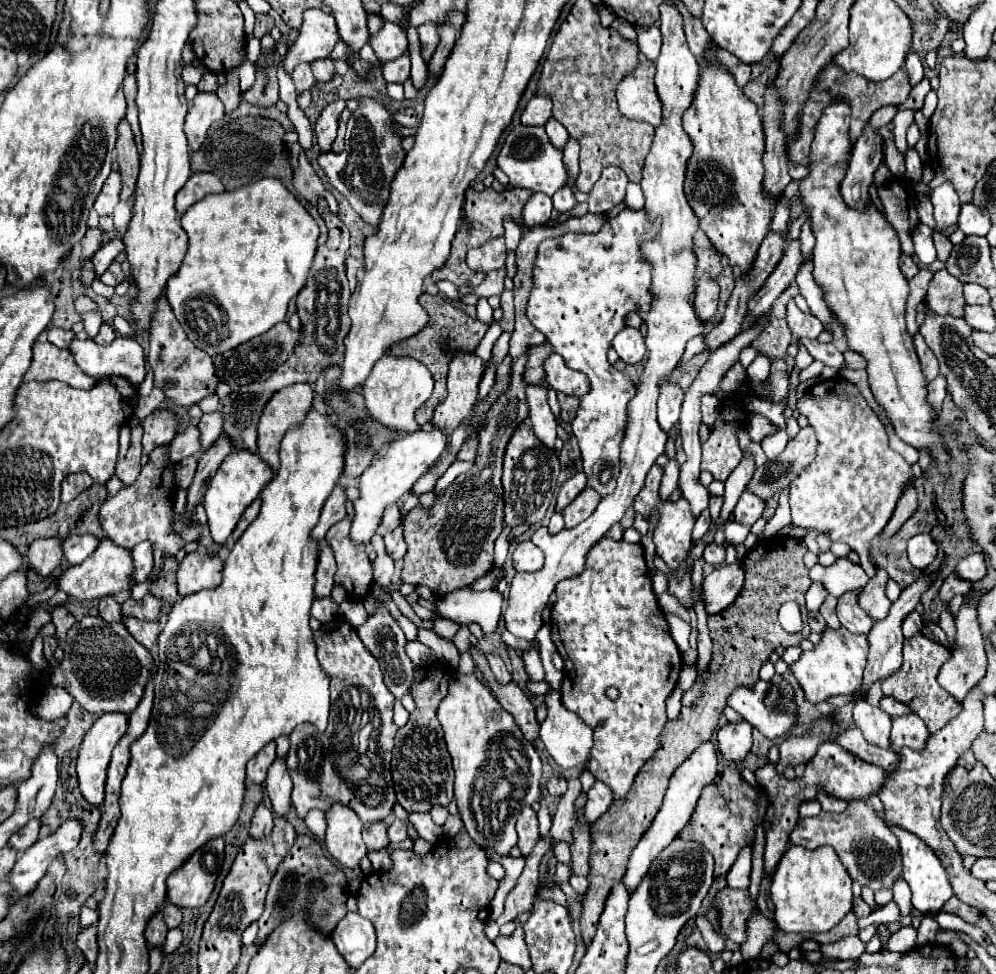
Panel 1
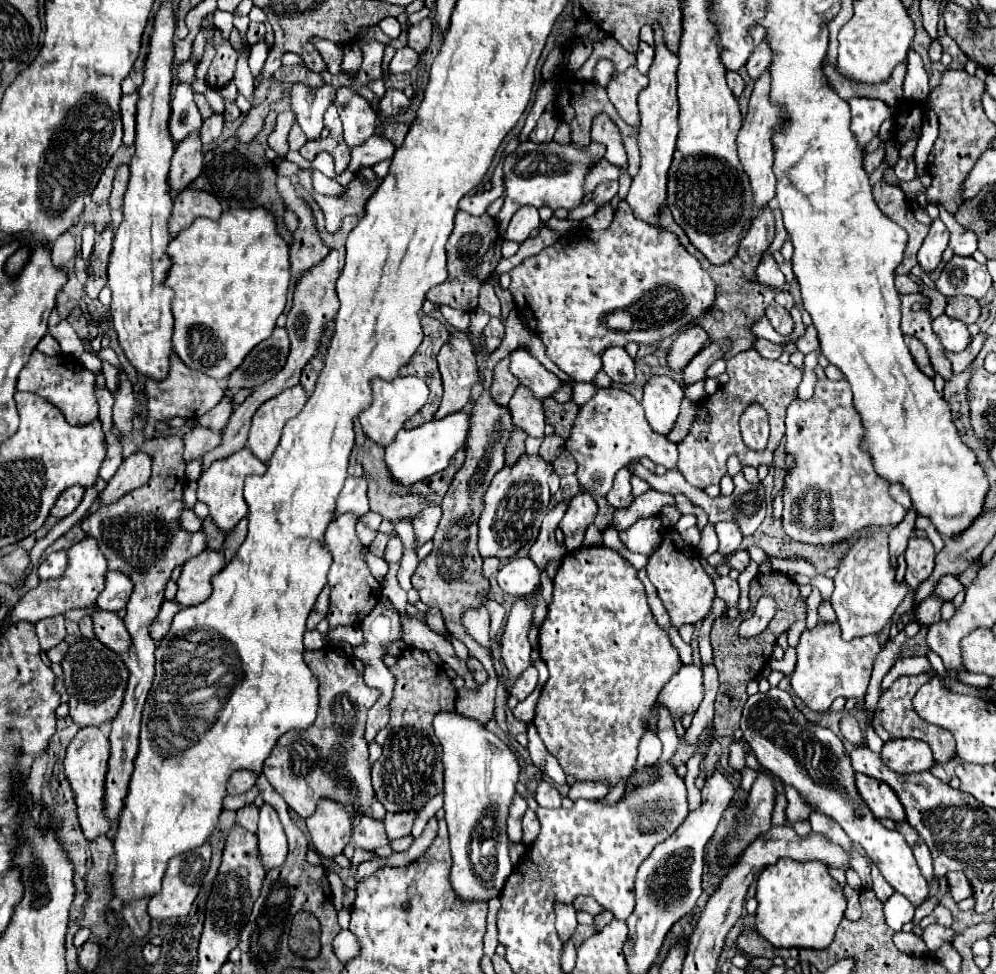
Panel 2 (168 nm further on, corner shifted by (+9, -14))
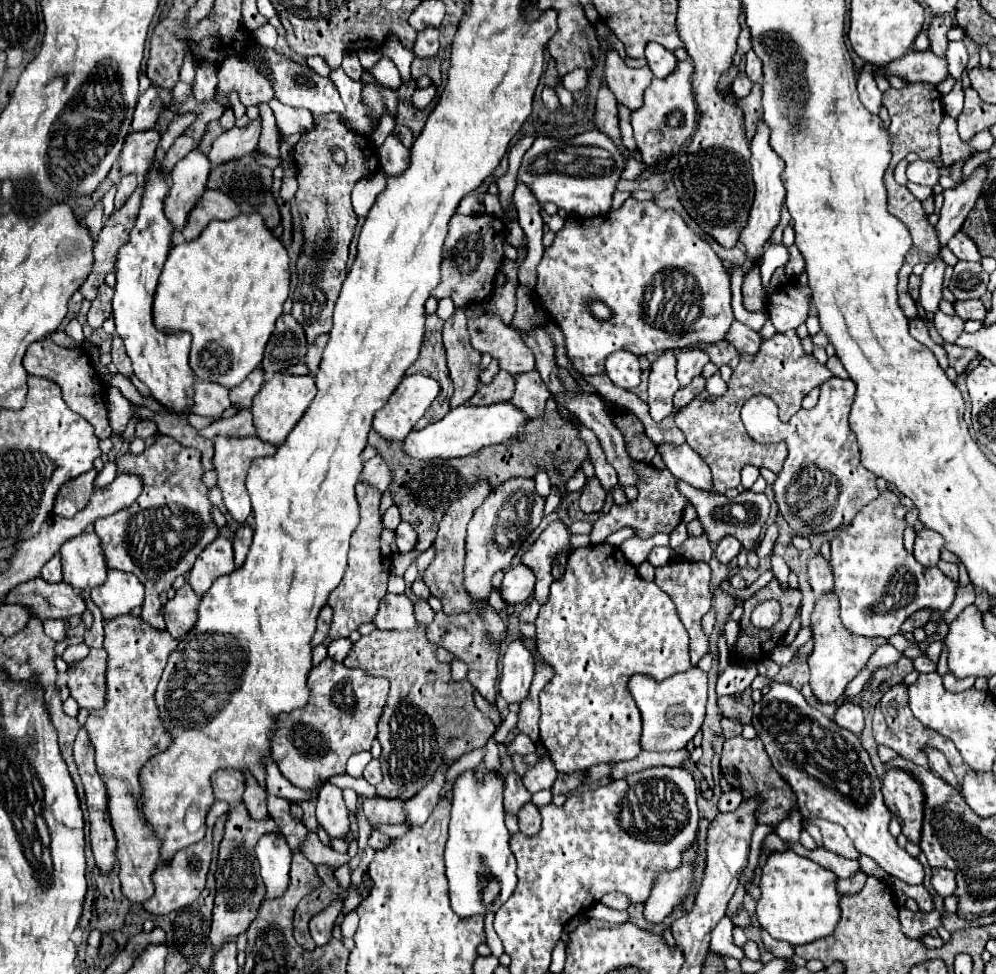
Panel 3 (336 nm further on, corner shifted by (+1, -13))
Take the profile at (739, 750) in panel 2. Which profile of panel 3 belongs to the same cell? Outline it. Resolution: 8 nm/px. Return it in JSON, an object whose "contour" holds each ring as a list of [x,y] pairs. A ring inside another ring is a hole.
{"contour":[[[742,735],[726,739],[724,741],[724,749],[722,749],[722,773],[724,777],[738,789],[742,789],[744,799],[752,797],[752,795],[760,795],[762,797],[762,805],[758,809],[758,823],[766,823],[766,825],[778,825],[782,819],[788,817],[788,811],[792,807],[796,807],[796,797],[794,791],[790,789],[790,785],[778,775],[778,771],[772,767],[772,761],[768,759],[768,753],[764,751],[764,745],[758,737],[754,739],[744,739]]]}

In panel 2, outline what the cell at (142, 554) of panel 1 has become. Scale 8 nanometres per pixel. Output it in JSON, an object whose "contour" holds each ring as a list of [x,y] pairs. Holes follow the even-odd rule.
{"contour":[[[108,572],[106,574],[106,586],[104,586],[102,594],[96,600],[96,606],[102,608],[102,610],[118,612],[118,610],[126,608],[130,592],[132,592],[132,582],[126,574]]]}

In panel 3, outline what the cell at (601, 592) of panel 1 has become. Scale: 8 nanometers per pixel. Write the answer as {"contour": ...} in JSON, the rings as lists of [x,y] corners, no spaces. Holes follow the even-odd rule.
{"contour":[[[608,543],[572,549],[560,581],[550,587],[550,599],[536,619],[538,651],[552,665],[554,677],[540,693],[540,741],[560,773],[584,771],[598,763],[634,759],[640,747],[640,711],[628,689],[632,675],[642,673],[664,681],[690,669],[688,633],[672,599],[656,585],[644,581],[624,553]]]}

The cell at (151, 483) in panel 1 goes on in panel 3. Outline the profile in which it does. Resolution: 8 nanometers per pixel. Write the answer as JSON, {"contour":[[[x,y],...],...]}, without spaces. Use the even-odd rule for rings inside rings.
{"contour":[[[168,435],[156,437],[140,455],[124,453],[116,461],[118,469],[134,469],[144,479],[144,491],[130,507],[116,515],[98,519],[94,523],[96,535],[102,541],[106,553],[106,565],[110,569],[134,573],[146,587],[140,619],[150,627],[164,631],[164,605],[168,601],[168,589],[174,579],[192,569],[200,551],[218,537],[218,527],[210,517],[210,501],[202,483],[200,451],[180,445]]]}

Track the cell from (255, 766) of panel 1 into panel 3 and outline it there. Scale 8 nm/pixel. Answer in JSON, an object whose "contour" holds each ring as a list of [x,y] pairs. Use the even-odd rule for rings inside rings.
{"contour":[[[222,769],[222,771],[216,771],[216,775],[212,777],[212,787],[214,787],[216,799],[226,801],[232,807],[238,807],[242,803],[246,779],[244,779],[242,771]]]}

